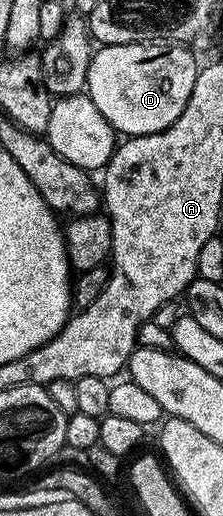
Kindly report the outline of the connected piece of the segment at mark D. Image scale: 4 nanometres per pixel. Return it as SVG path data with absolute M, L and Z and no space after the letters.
M166 42L100 47L88 66L86 95L116 133L124 137L157 134L177 122L193 94L193 82L200 69L200 65L195 64L195 56L192 49L182 44Z

